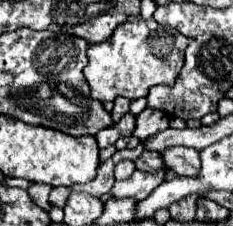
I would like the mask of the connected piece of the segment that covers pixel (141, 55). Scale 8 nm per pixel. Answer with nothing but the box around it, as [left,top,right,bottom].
[84,16,190,102]

